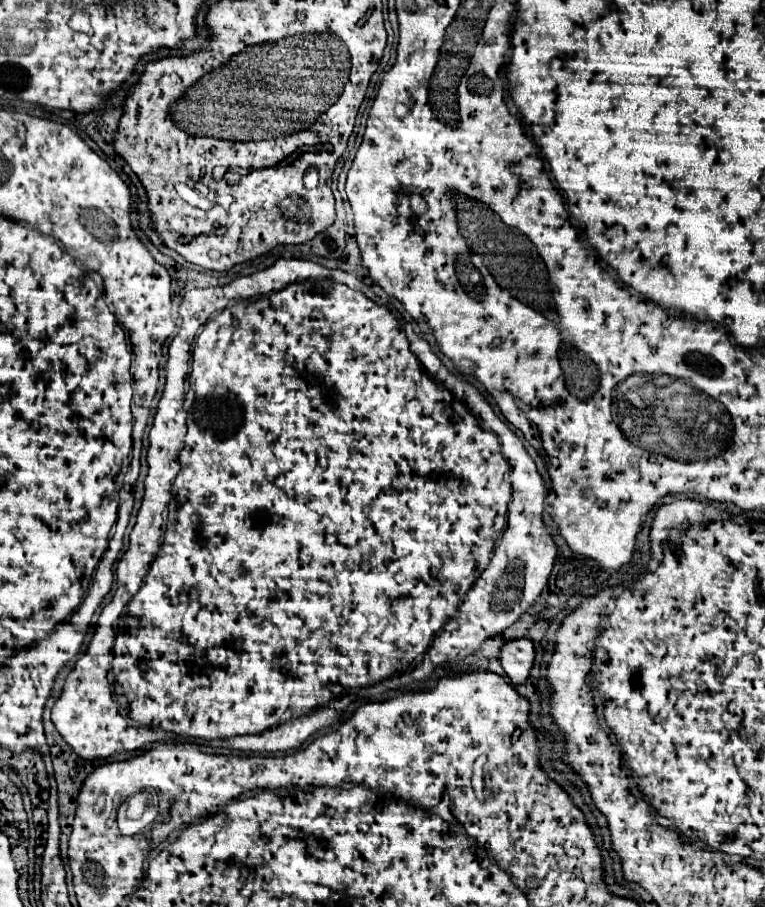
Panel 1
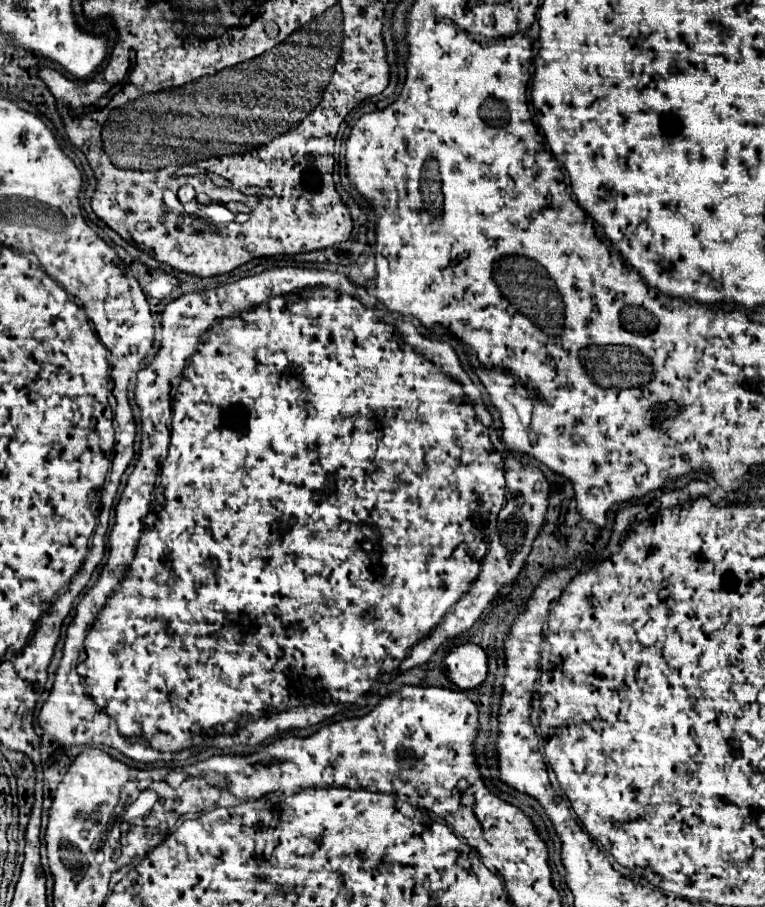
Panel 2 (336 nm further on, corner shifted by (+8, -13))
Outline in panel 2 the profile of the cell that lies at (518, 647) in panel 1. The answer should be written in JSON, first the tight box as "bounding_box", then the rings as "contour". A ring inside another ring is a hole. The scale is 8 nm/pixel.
{"bounding_box":[444,644,488,690],"contour":[[[462,644],[450,650],[444,658],[446,676],[460,690],[474,690],[482,684],[488,672],[488,656],[476,644]]]}

